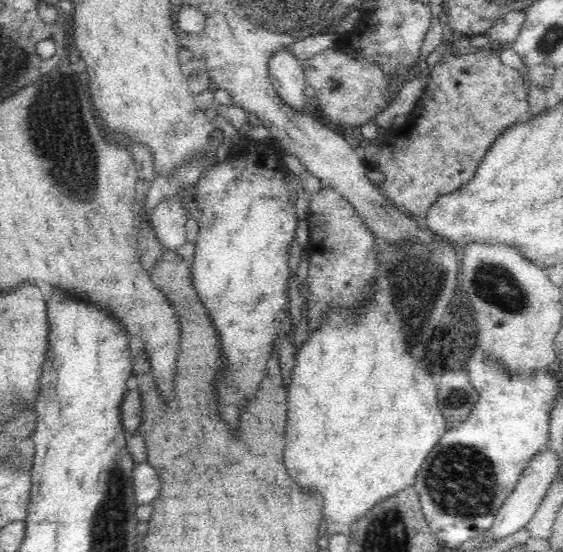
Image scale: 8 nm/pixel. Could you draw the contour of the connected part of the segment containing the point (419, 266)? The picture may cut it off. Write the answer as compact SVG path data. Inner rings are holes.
M438 236L432 237L430 241L418 241L418 243L414 243L414 245L388 245L388 249L380 249L378 251L378 259L380 259L380 271L378 271L378 277L376 277L376 285L374 285L374 291L372 291L372 295L370 295L370 301L368 303L364 303L364 305L360 305L360 309L358 309L358 313L347 313L347 311L342 311L342 313L328 313L328 317L326 317L326 323L320 327L320 329L316 329L314 333L309 334L306 343L300 347L300 351L298 351L298 355L296 355L294 369L292 370L290 385L288 385L287 389L287 401L288 401L288 425L286 425L286 451L284 451L284 465L286 465L286 469L290 471L290 477L304 489L304 491L310 491L310 489L316 489L318 494L322 495L322 521L327 523L328 533L331 534L348 534L351 533L351 525L358 521L361 517L364 517L375 505L378 505L382 500L386 498L391 498L395 496L398 491L404 491L406 487L412 487L414 485L414 479L416 479L416 475L418 475L418 471L420 471L420 467L422 467L422 463L424 463L424 459L426 459L426 455L430 453L430 449L440 441L440 437L446 433L446 420L445 417L441 414L439 403L437 402L437 385L441 381L442 373L444 373L444 369L448 370L461 370L465 366L465 361L468 356L467 347L468 345L463 341L463 337L465 336L464 331L460 329L460 327L470 327L464 325L456 325L454 323L454 318L449 314L449 308L451 304L454 302L456 304L461 303L462 297L464 295L460 295L456 293L456 275L458 275L458 259L456 259L456 253L454 253L454 247L450 245L450 243L446 243L444 239L438 239Z

